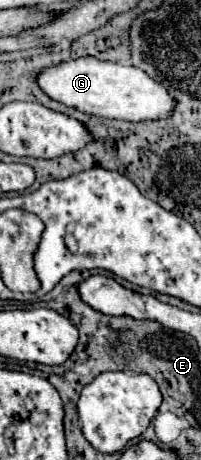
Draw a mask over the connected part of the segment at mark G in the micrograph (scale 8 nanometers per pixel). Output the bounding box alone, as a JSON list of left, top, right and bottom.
[38,57,176,123]

